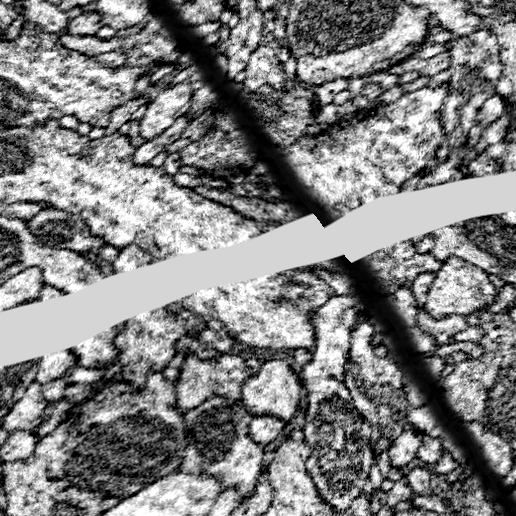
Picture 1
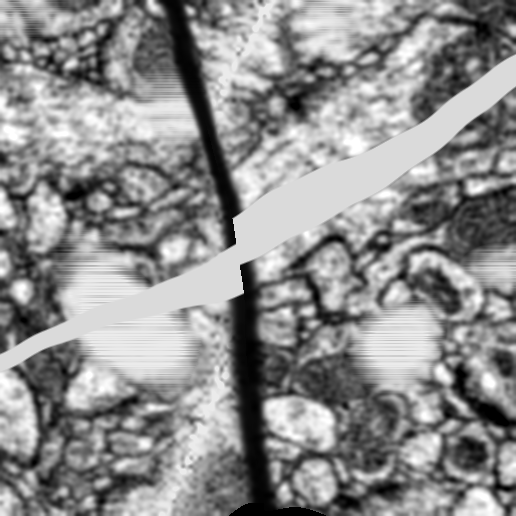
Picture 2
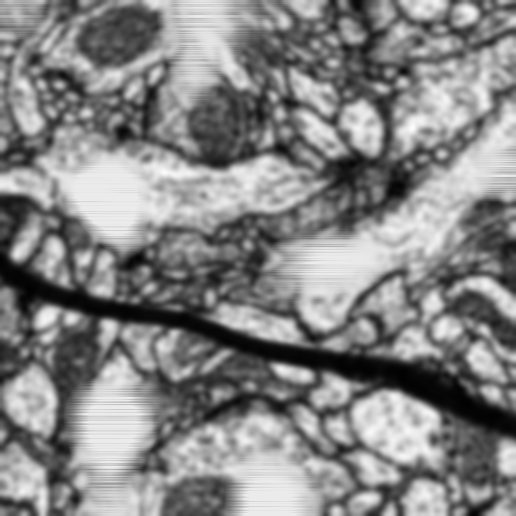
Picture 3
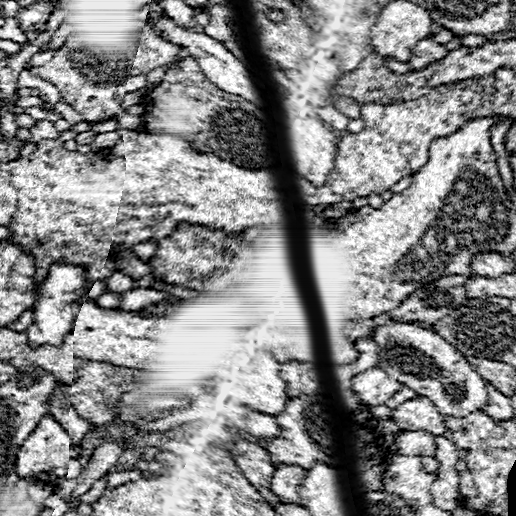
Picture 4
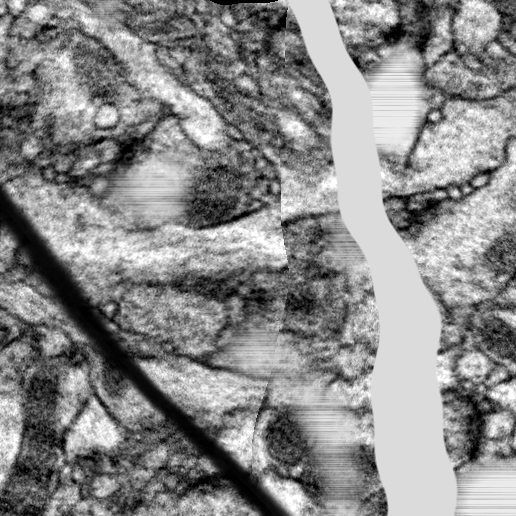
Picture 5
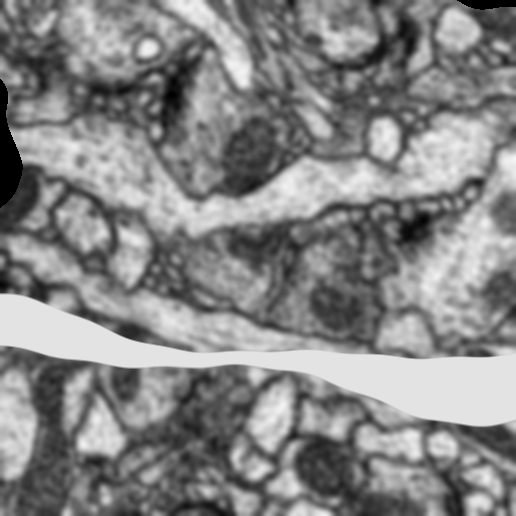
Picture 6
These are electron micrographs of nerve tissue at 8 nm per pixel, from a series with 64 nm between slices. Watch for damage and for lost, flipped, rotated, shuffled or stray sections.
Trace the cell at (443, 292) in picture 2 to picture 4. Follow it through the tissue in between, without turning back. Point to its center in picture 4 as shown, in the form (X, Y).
(420, 357)

